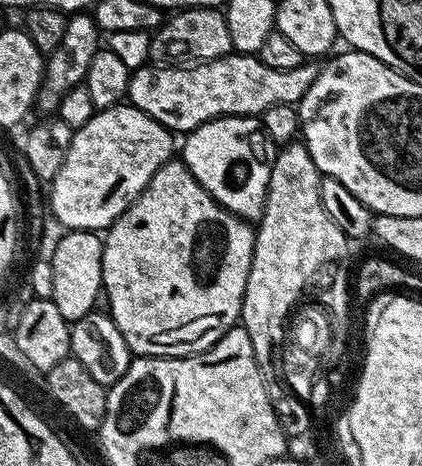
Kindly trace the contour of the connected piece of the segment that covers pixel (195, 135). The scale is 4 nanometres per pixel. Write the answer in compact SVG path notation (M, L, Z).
M254 116L214 118L189 131L185 138L186 143L180 146L180 158L200 185L237 218L261 218L276 153L274 141L262 129L261 121Z

